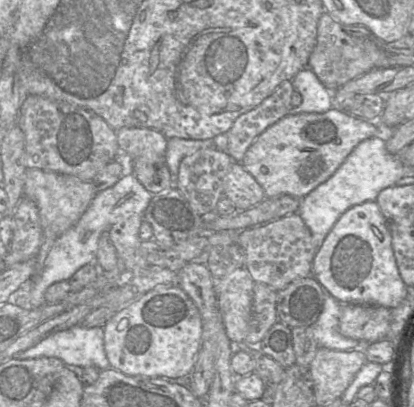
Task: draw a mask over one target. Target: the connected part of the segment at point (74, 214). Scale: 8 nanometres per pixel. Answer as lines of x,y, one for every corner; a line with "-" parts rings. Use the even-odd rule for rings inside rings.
27,169
24,177
23,194
25,198
36,204
43,233
45,233
45,229
51,229
57,237
60,237
78,222
97,192
92,182
82,181
72,175

